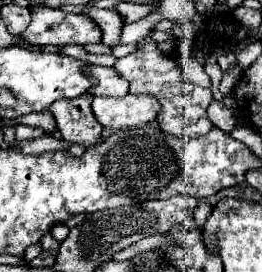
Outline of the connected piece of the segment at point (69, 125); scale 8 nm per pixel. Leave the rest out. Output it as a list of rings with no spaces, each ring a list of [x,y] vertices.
[[[82,94],[74,100],[58,100],[52,104],[52,116],[56,118],[56,126],[62,132],[62,138],[68,142],[76,142],[84,148],[92,148],[102,140],[102,124],[92,114],[90,108],[92,96]]]

